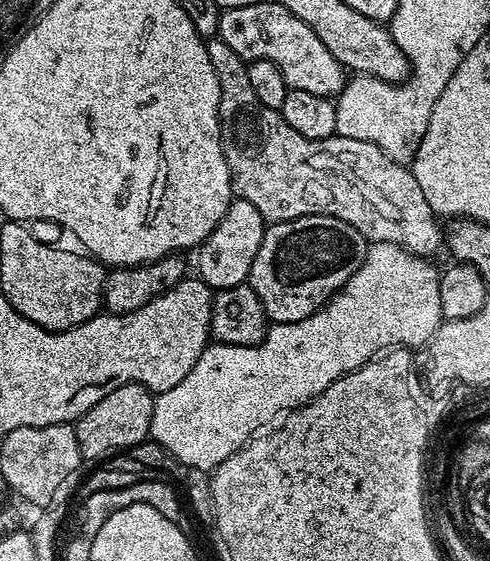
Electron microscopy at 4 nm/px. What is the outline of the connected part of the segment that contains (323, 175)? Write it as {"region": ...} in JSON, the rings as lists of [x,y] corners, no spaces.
{"region":[[[220,37],[208,40],[207,46],[211,65],[215,65],[215,77],[219,77],[221,144],[236,198],[251,201],[251,205],[255,205],[255,209],[259,209],[269,223],[312,215],[339,217],[339,221],[347,221],[347,225],[359,229],[370,244],[394,243],[404,251],[422,257],[433,257],[440,247],[442,250],[443,227],[437,224],[440,223],[438,216],[433,214],[431,205],[427,205],[427,197],[423,197],[419,181],[415,181],[412,170],[406,164],[395,162],[383,153],[383,149],[367,141],[355,141],[338,134],[326,139],[312,139],[303,137],[303,133],[295,133],[295,129],[283,121],[280,111],[259,101],[247,78],[249,69],[246,60],[241,59],[235,49],[227,46]]]}

